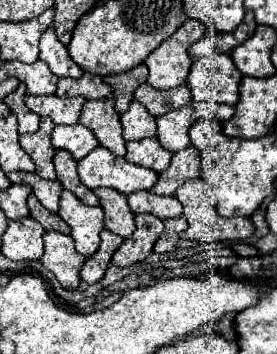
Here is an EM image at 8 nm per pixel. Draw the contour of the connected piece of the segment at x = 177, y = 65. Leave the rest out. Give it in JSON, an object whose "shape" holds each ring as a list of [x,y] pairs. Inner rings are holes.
{"shape":[[[188,19],[168,41],[164,41],[144,61],[150,69],[148,85],[156,89],[172,89],[186,83],[192,59],[188,49],[204,35],[204,25],[198,19]]]}

